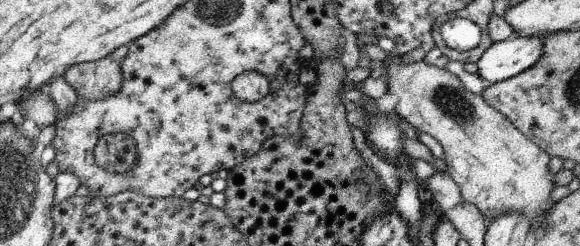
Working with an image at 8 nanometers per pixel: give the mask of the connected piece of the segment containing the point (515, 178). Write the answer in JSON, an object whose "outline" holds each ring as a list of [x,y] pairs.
{"outline":[[[395,54],[391,63],[385,65],[387,91],[397,97],[394,111],[398,117],[407,121],[419,132],[431,135],[443,151],[445,171],[458,187],[461,199],[477,208],[481,217],[488,223],[503,213],[515,211],[529,221],[529,227],[541,225],[555,202],[549,200],[553,185],[553,174],[548,170],[549,155],[531,143],[511,122],[496,109],[487,105],[483,98],[465,90],[457,76],[440,67],[427,65],[425,61],[403,63],[401,56]]]}

